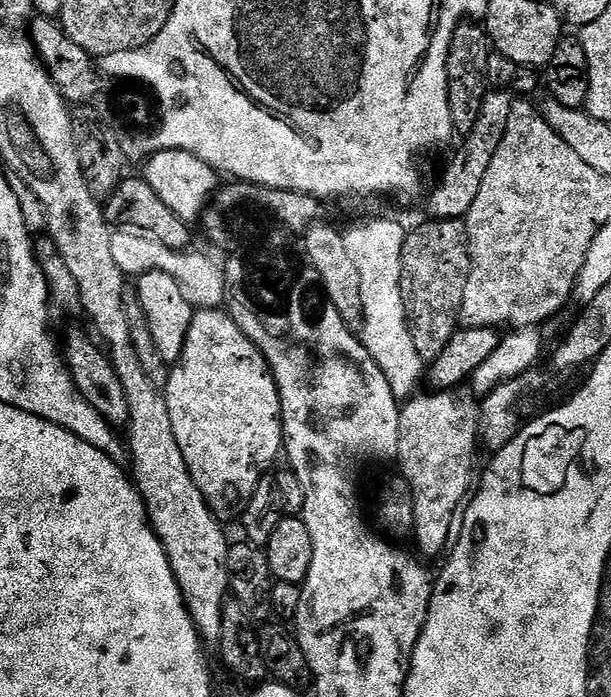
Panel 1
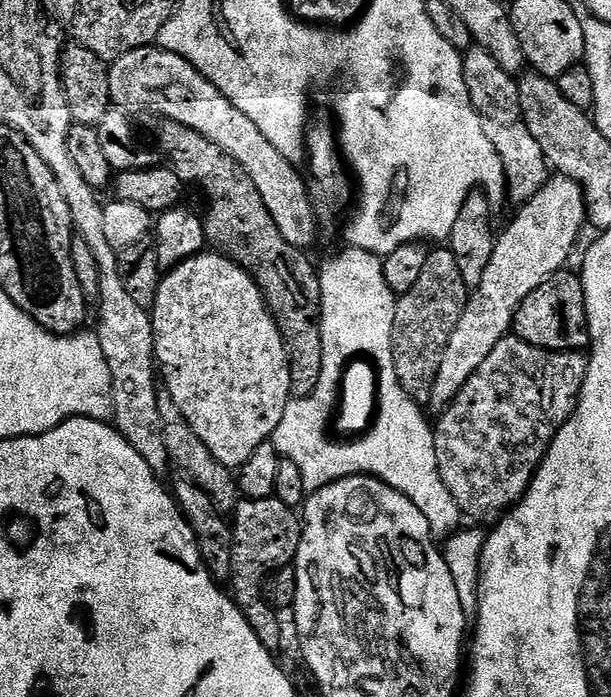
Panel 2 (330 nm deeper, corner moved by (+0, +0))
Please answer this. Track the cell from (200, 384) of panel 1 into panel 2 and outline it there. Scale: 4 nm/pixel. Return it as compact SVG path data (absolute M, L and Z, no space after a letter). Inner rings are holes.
M205 250L198 256L191 256L189 260L182 262L177 268L171 269L161 279L158 286L158 298L150 310L150 315L154 330L156 362L159 375L162 377L163 387L170 394L170 398L174 398L174 406L178 406L178 410L182 410L182 418L186 418L186 422L190 422L190 430L194 430L194 434L198 434L198 438L202 438L206 450L210 450L210 454L214 454L214 458L218 458L218 462L222 462L227 468L239 470L246 462L246 458L250 458L250 454L254 454L254 450L258 450L258 446L271 441L274 430L278 430L278 422L282 422L282 414L286 414L289 400L293 399L290 390L290 366L288 365L288 355L284 349L284 339L258 290L258 286L253 282L252 275L239 268L232 260L221 256L220 253Z

